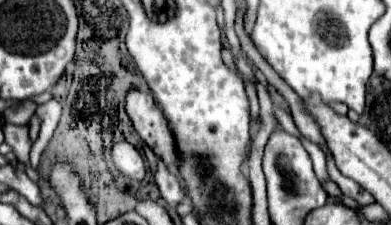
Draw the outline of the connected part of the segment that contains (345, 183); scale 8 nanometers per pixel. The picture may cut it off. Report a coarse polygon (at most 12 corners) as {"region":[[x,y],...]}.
{"region":[[328,162],[328,174],[340,186],[342,194],[356,200],[358,206],[374,202],[354,180],[340,174]]}

